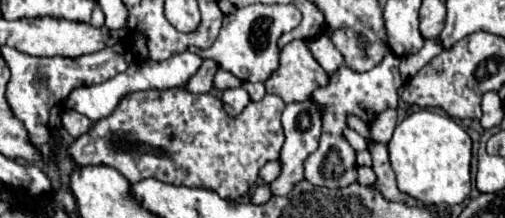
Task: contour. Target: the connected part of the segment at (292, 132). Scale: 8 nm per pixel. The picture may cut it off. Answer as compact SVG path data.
M302 101L302 103L290 103L286 105L282 113L282 129L284 129L284 145L280 151L280 165L282 171L280 175L268 185L272 195L288 195L296 183L304 179L304 159L318 149L318 139L320 139L320 125L322 117L316 111L312 101Z

